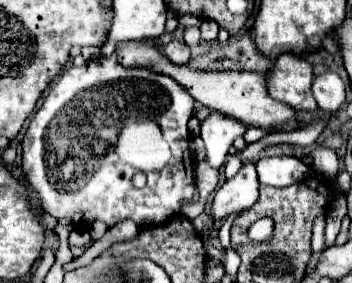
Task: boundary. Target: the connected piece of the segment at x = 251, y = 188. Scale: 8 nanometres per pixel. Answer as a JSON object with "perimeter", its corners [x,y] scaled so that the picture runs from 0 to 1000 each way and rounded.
{"perimeter":[[[696,576],[679,611],[662,633],[645,633],[634,661],[611,682],[605,724],[599,724],[599,774],[605,788],[577,809],[577,845],[594,845],[599,823],[616,809],[616,795],[651,767],[662,746],[707,739],[730,696],[736,696],[736,640],[724,576]]]}

